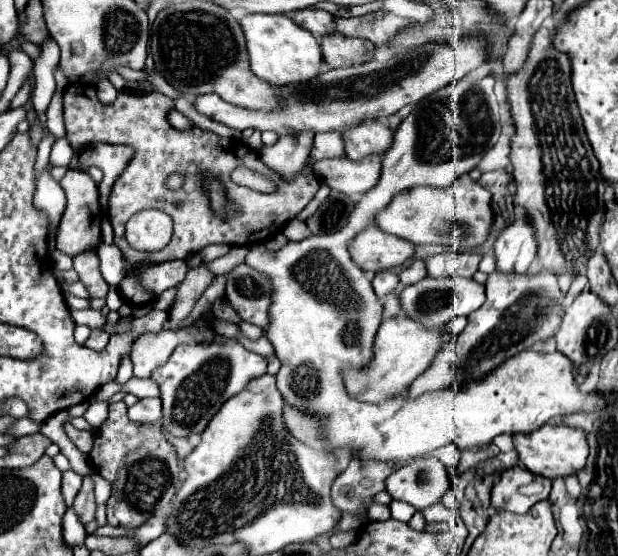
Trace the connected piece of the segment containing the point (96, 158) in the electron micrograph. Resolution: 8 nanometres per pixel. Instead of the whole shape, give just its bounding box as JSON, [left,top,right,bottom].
[70,143,134,209]

